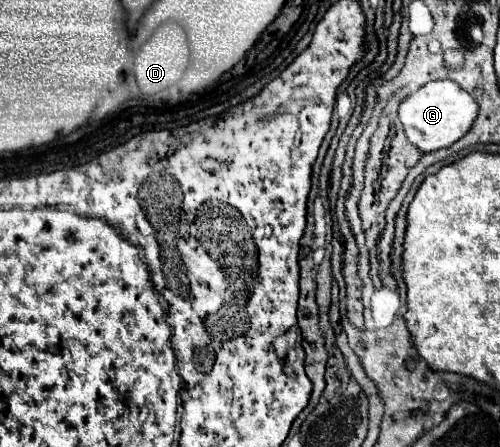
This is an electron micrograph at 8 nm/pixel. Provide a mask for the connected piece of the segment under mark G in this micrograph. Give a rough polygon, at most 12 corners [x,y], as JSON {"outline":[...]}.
{"outline":[[456,81],[402,101],[408,139],[430,153],[468,133],[478,103]]}

